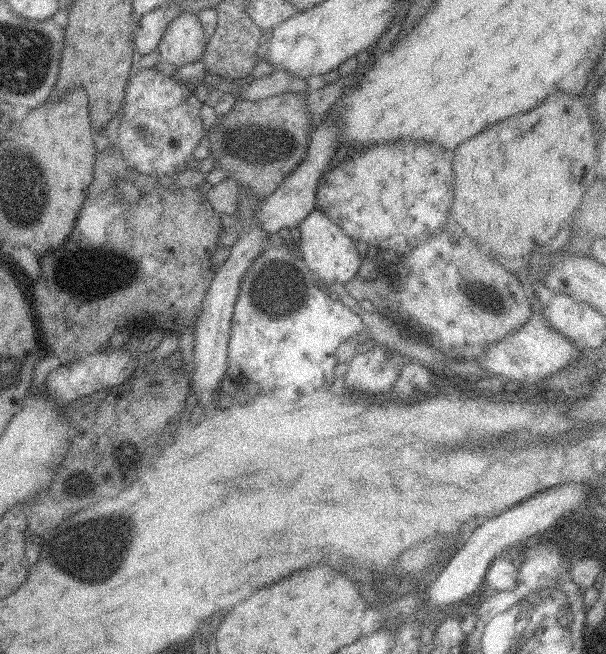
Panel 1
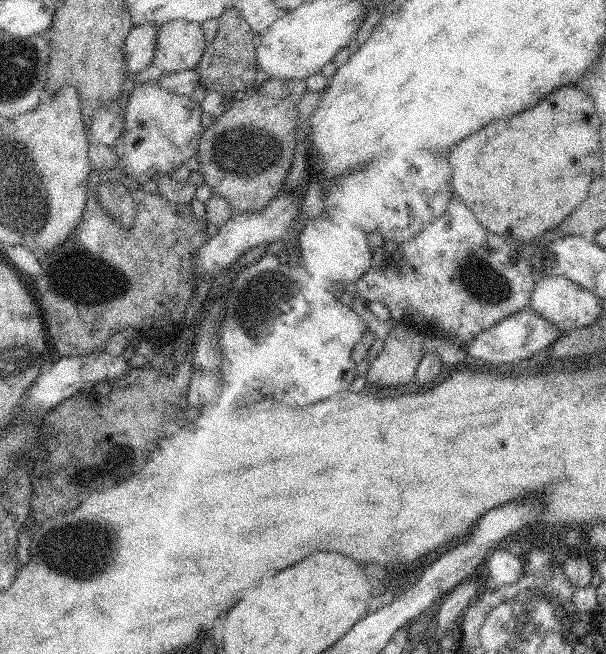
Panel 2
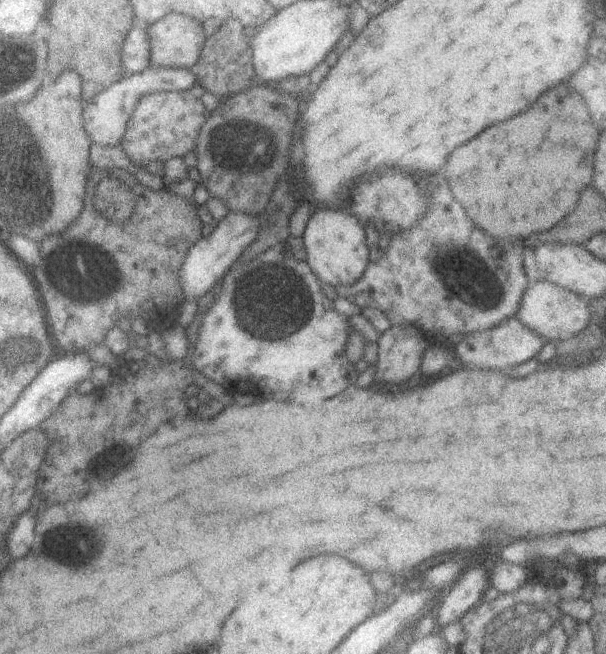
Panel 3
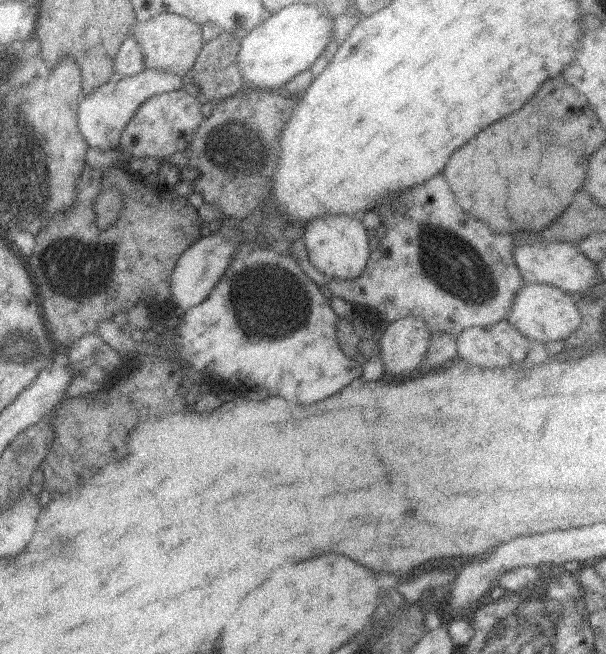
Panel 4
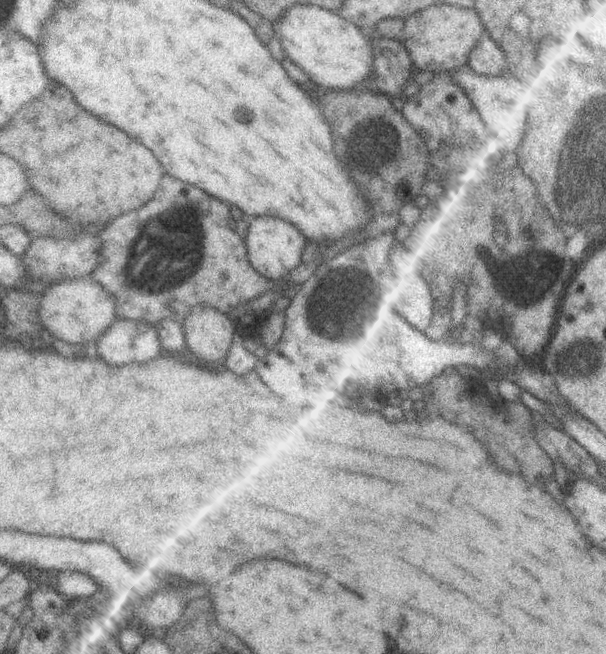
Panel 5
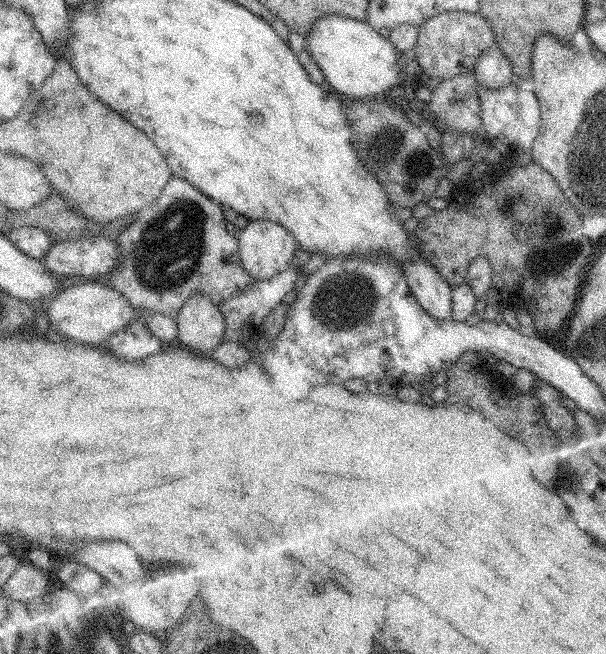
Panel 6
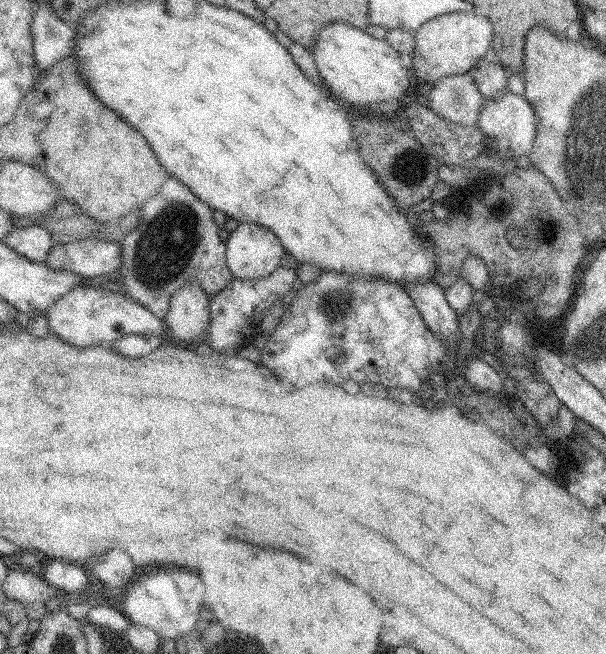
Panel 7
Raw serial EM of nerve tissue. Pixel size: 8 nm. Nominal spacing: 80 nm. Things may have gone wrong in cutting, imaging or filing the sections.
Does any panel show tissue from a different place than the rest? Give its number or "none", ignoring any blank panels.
none

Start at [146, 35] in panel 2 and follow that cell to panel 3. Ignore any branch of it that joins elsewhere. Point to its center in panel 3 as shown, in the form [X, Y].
[135, 58]

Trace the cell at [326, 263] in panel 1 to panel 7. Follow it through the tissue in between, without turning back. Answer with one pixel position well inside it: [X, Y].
[252, 253]

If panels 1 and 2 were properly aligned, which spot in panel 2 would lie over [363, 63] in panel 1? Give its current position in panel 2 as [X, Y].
[354, 59]

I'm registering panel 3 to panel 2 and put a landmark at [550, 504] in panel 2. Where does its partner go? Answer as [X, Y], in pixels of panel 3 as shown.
[547, 509]

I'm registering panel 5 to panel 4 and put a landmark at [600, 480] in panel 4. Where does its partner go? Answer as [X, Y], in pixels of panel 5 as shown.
[12, 486]

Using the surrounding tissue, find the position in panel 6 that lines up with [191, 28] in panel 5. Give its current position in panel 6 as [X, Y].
[207, 25]

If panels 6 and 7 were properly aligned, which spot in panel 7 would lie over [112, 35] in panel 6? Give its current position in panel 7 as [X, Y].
[105, 37]

